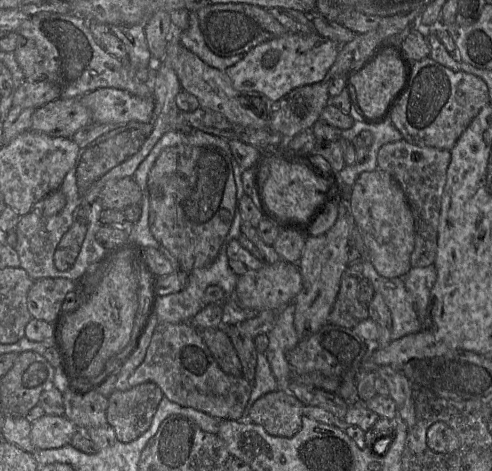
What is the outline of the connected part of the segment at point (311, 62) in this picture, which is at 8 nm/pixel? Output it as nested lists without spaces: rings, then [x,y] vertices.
[[[288,32],[257,45],[225,72],[236,90],[258,92],[277,102],[298,87],[322,81],[334,64],[340,46],[317,33],[303,35]]]

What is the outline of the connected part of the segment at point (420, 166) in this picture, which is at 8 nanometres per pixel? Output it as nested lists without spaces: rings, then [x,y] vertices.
[[[404,138],[396,142],[386,143],[379,149],[378,168],[390,174],[398,182],[414,217],[415,246],[410,257],[410,264],[413,268],[434,265],[442,195],[450,161],[450,150],[417,146]]]

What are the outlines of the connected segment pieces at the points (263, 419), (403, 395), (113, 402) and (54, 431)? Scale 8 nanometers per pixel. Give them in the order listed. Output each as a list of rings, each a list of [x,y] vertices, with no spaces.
[[[277,390],[258,398],[249,410],[249,420],[261,425],[267,433],[273,436],[292,437],[302,427],[304,405],[291,392]]]
[[[379,366],[372,373],[387,383],[389,395],[396,403],[398,417],[406,423],[408,431],[412,429],[416,424],[416,415],[409,379],[390,366]]]
[[[152,382],[111,393],[106,416],[118,441],[128,443],[146,432],[163,396],[160,387]]]
[[[45,414],[31,424],[31,442],[36,450],[56,449],[70,444],[77,426],[65,415]]]

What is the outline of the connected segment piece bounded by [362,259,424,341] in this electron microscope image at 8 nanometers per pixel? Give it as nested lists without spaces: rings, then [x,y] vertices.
[[[362,259],[363,277],[368,279],[375,293],[380,293],[392,317],[391,340],[397,340],[424,328],[402,277],[381,276],[369,259]]]

